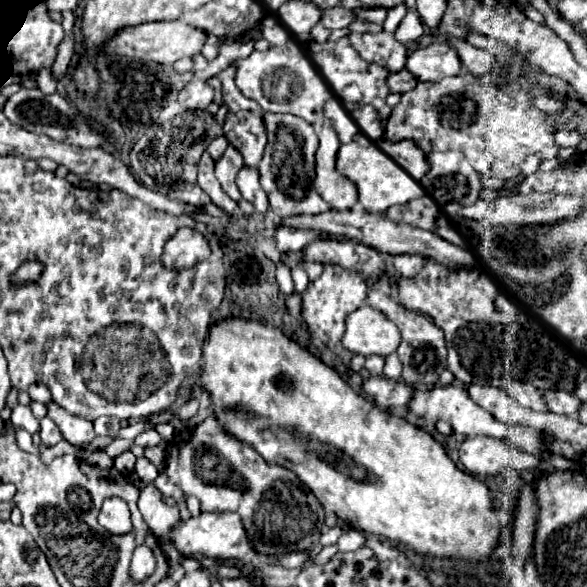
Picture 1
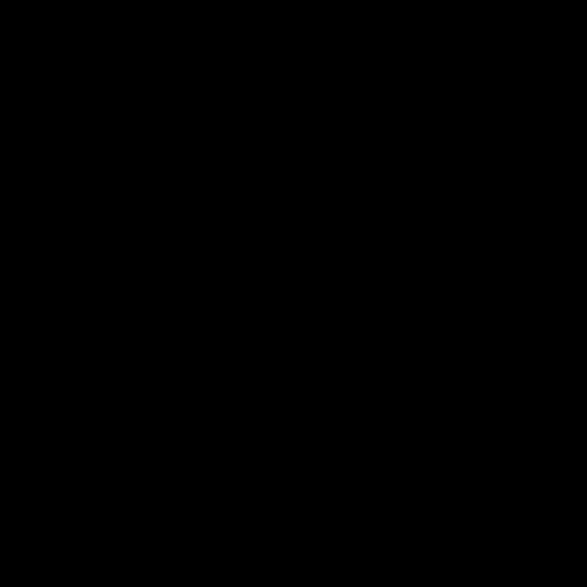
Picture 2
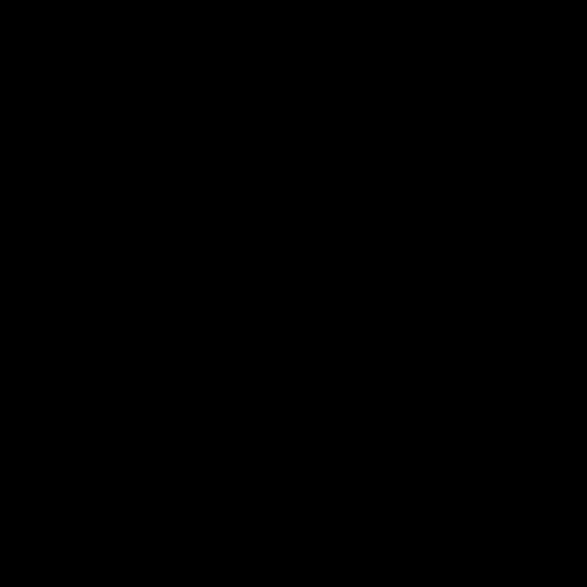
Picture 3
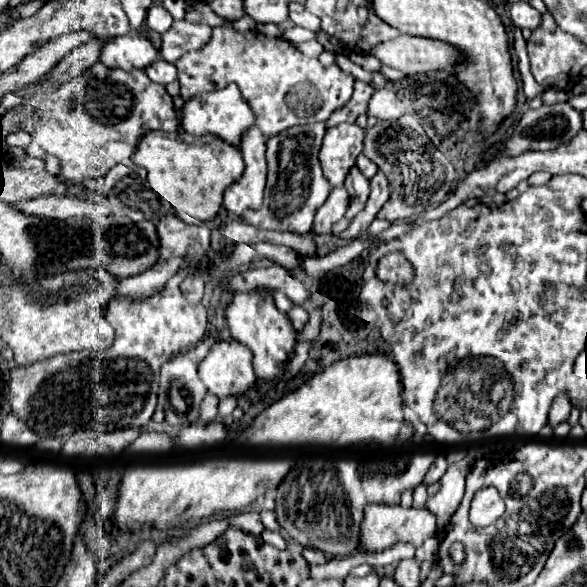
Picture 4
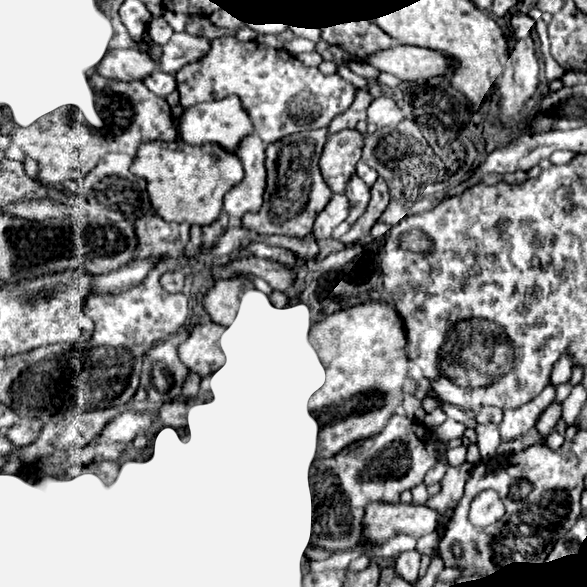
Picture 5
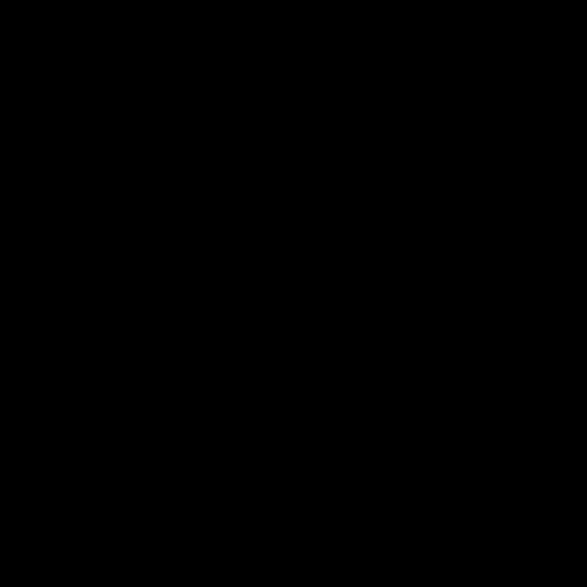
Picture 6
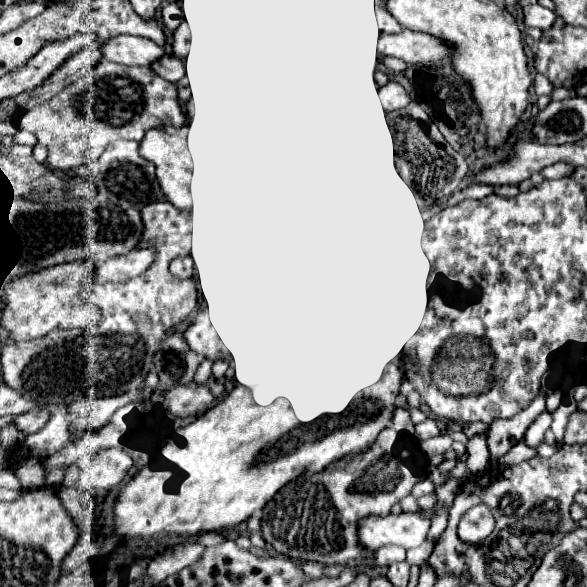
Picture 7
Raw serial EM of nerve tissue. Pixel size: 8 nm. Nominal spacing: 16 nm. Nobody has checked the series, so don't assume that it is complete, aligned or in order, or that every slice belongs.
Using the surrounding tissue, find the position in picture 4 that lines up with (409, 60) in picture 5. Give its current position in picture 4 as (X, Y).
(409, 51)

